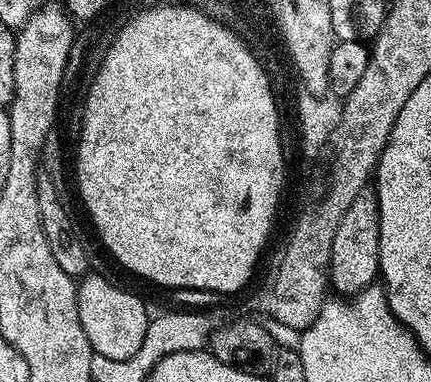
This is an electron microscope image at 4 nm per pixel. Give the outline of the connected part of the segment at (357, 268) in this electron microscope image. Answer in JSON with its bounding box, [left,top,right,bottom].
[329,187,379,298]

